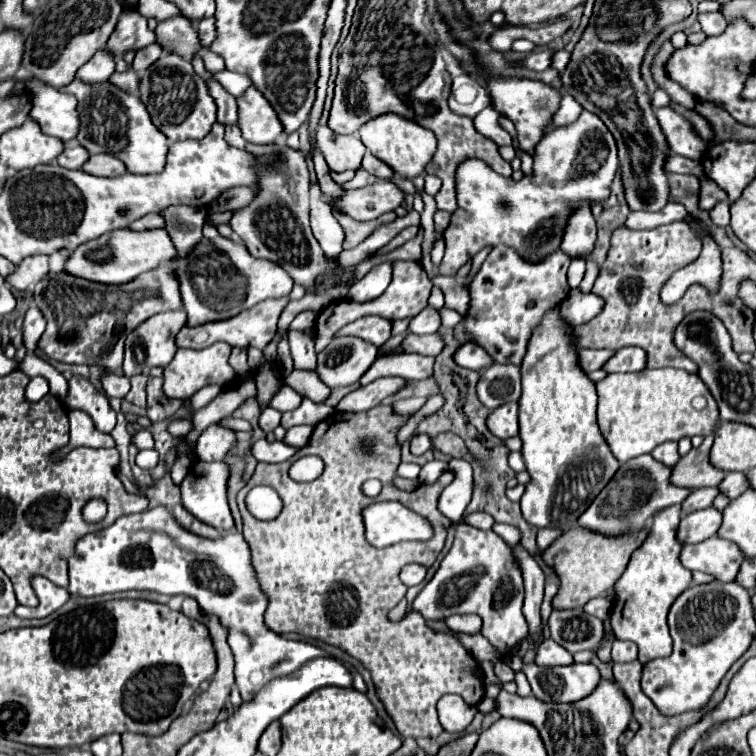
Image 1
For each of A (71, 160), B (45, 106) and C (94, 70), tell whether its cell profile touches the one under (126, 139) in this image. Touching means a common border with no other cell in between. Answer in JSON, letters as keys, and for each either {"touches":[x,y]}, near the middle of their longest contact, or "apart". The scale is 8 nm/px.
{"A":{"touches":[83,146]},"B":{"touches":[76,108]},"C":{"touches":[90,83]}}

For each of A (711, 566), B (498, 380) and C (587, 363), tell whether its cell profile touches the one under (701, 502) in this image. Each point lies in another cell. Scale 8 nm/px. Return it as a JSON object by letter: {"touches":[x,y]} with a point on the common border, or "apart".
{"A":"apart","B":"apart","C":"apart"}

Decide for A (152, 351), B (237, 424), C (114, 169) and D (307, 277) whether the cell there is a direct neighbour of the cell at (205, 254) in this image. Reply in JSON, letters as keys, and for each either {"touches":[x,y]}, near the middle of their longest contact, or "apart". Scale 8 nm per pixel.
{"A":{"touches":[186,315]},"B":"apart","C":"apart","D":{"touches":[266,259]}}

